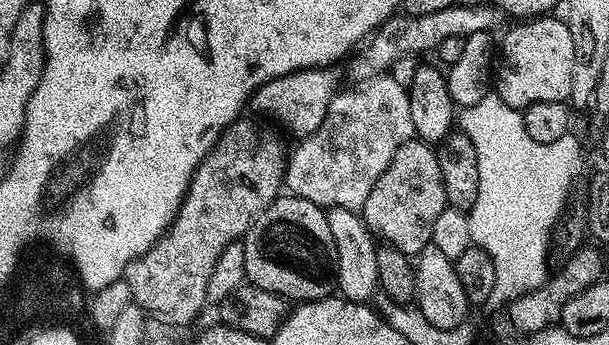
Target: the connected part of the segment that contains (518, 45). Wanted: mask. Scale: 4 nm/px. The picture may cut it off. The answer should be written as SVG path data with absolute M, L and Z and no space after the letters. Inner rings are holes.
M534 17L522 21L519 27L514 27L506 36L500 39L500 54L496 59L496 94L509 107L525 109L528 105L536 105L536 101L566 101L569 100L572 89L572 69L574 68L574 42L565 18Z

